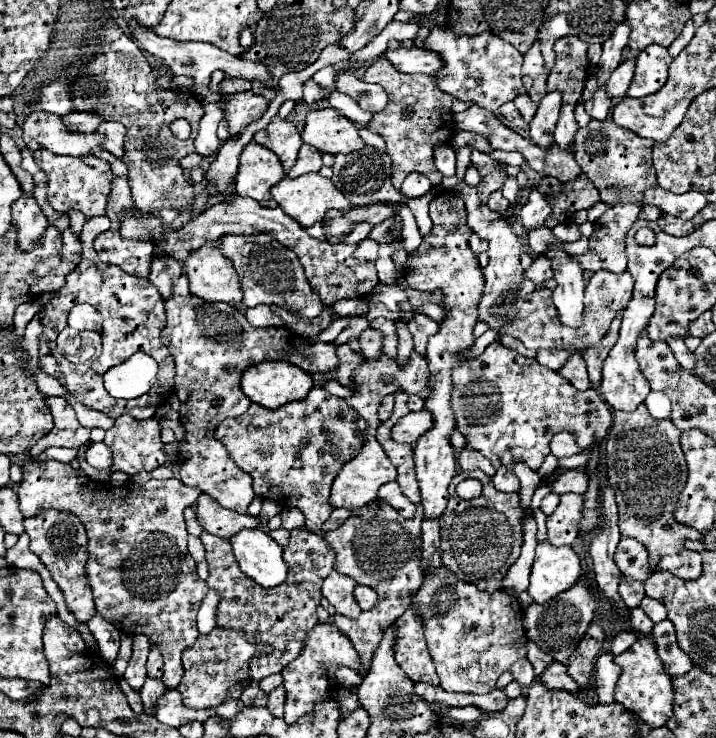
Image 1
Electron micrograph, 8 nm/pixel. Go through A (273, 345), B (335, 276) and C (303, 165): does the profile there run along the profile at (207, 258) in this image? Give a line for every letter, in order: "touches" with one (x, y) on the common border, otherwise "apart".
A: touches (200, 296)
B: touches (199, 248)
C: apart

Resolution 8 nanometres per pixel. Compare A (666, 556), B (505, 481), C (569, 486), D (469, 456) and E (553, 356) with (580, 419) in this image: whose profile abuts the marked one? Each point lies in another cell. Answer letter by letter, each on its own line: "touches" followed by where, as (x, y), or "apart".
A: touches (609, 427)
B: touches (504, 465)
C: touches (574, 468)
D: touches (482, 454)
E: touches (543, 365)

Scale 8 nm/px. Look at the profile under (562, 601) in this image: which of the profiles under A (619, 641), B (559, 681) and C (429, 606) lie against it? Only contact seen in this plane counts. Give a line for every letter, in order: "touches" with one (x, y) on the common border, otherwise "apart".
A: apart
B: touches (559, 661)
C: touches (523, 625)

